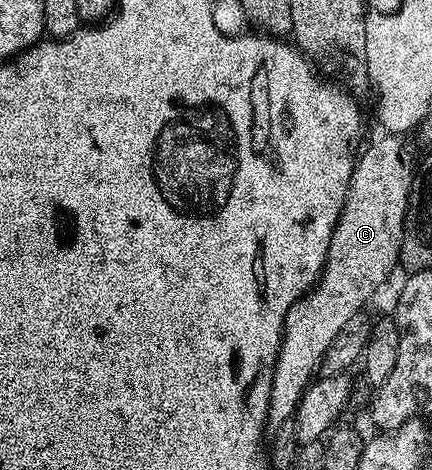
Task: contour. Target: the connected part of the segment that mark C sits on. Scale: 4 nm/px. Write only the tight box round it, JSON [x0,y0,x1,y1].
[268,134,414,426]

